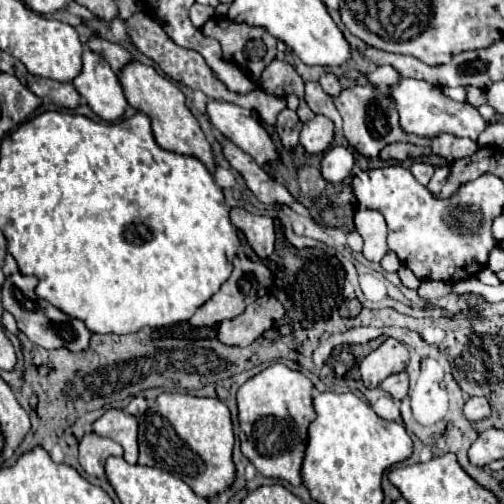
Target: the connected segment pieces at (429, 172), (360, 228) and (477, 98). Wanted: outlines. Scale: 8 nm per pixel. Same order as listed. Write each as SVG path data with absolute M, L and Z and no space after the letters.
M413 163L411 165L411 173L413 173L413 177L421 183L421 185L427 185L429 183L429 179L433 177L433 167L431 165L425 165L425 163Z
M357 209L353 217L357 233L363 237L363 255L369 261L381 261L385 253L389 251L387 247L387 225L381 213L371 211L371 209Z
M467 86L467 102L474 107L478 108L481 105L485 105L487 103L487 95L486 93L476 87Z

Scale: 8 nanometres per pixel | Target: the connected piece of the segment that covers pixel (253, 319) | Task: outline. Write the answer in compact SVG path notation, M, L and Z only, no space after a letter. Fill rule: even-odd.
M265 295L265 297L259 297L235 319L219 323L217 337L225 345L247 347L283 315L285 315L285 309L275 299L275 295Z

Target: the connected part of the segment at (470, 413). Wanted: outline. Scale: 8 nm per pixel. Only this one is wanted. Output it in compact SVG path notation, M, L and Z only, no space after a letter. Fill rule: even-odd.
M469 397L465 401L465 407L463 407L463 413L469 421L479 421L479 419L485 419L489 417L491 409L489 409L489 401L485 397Z

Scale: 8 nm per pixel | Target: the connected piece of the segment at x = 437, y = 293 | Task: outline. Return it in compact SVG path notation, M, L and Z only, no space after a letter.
M423 281L419 287L419 297L425 301L435 301L445 295L445 283L441 281Z

